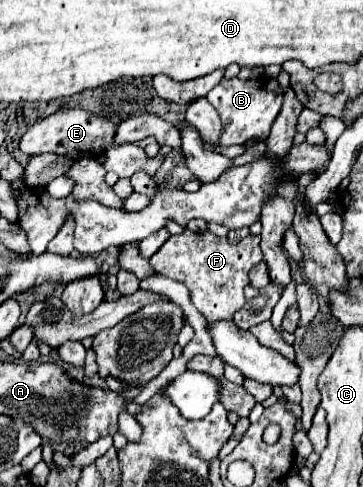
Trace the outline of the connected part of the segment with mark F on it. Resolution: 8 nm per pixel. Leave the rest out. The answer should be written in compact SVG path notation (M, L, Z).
M186 230L180 236L170 236L164 246L150 258L150 262L156 268L156 274L186 284L194 306L204 314L208 322L232 320L234 312L246 304L244 286L248 284L250 268L262 262L260 236L250 234L234 244L228 238L214 236L210 232Z

